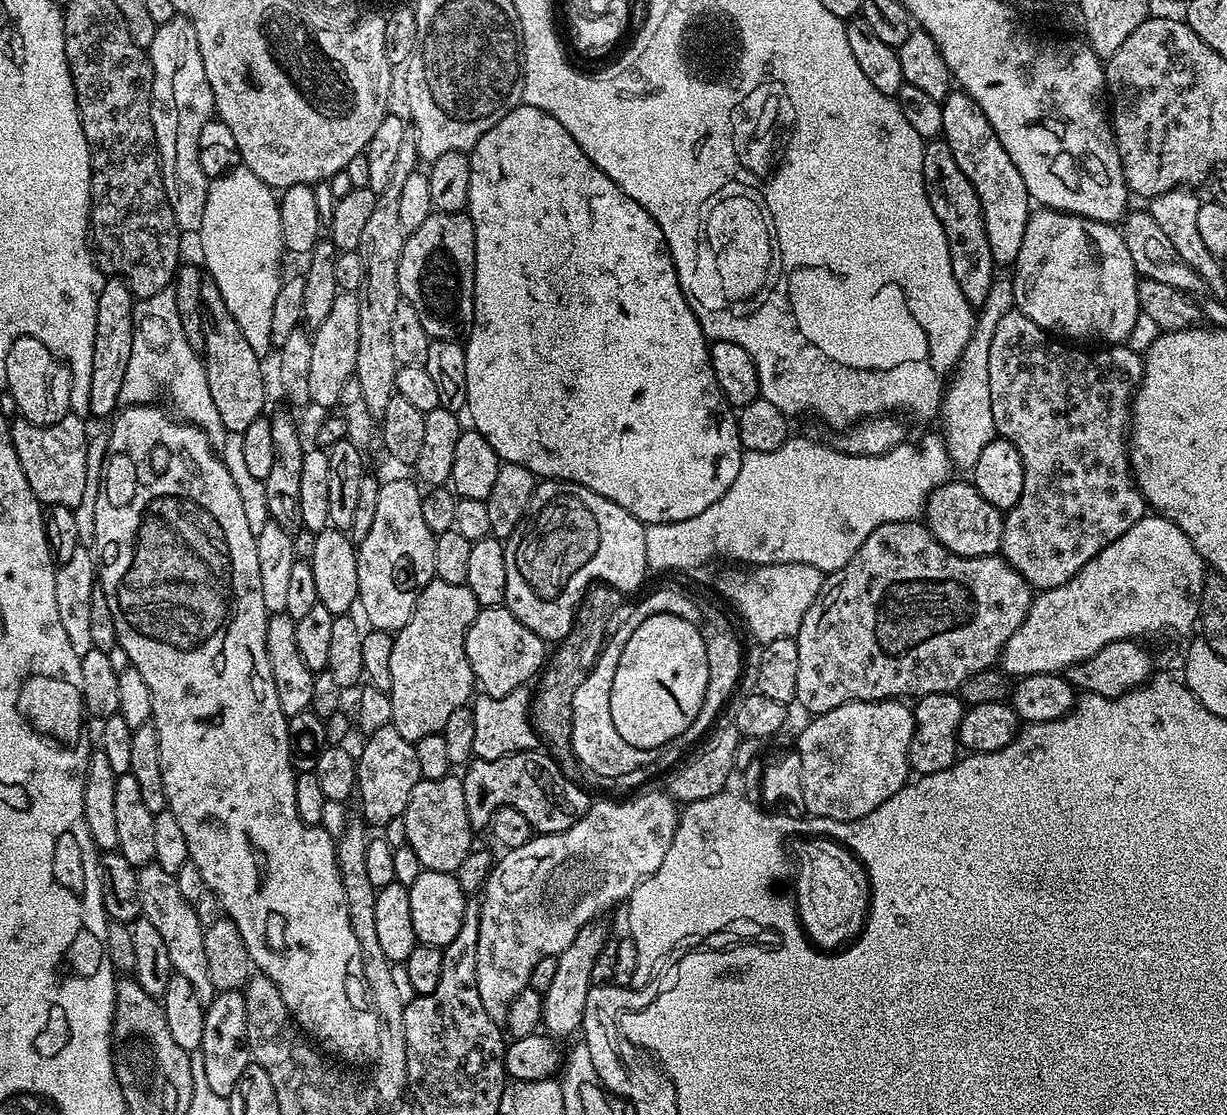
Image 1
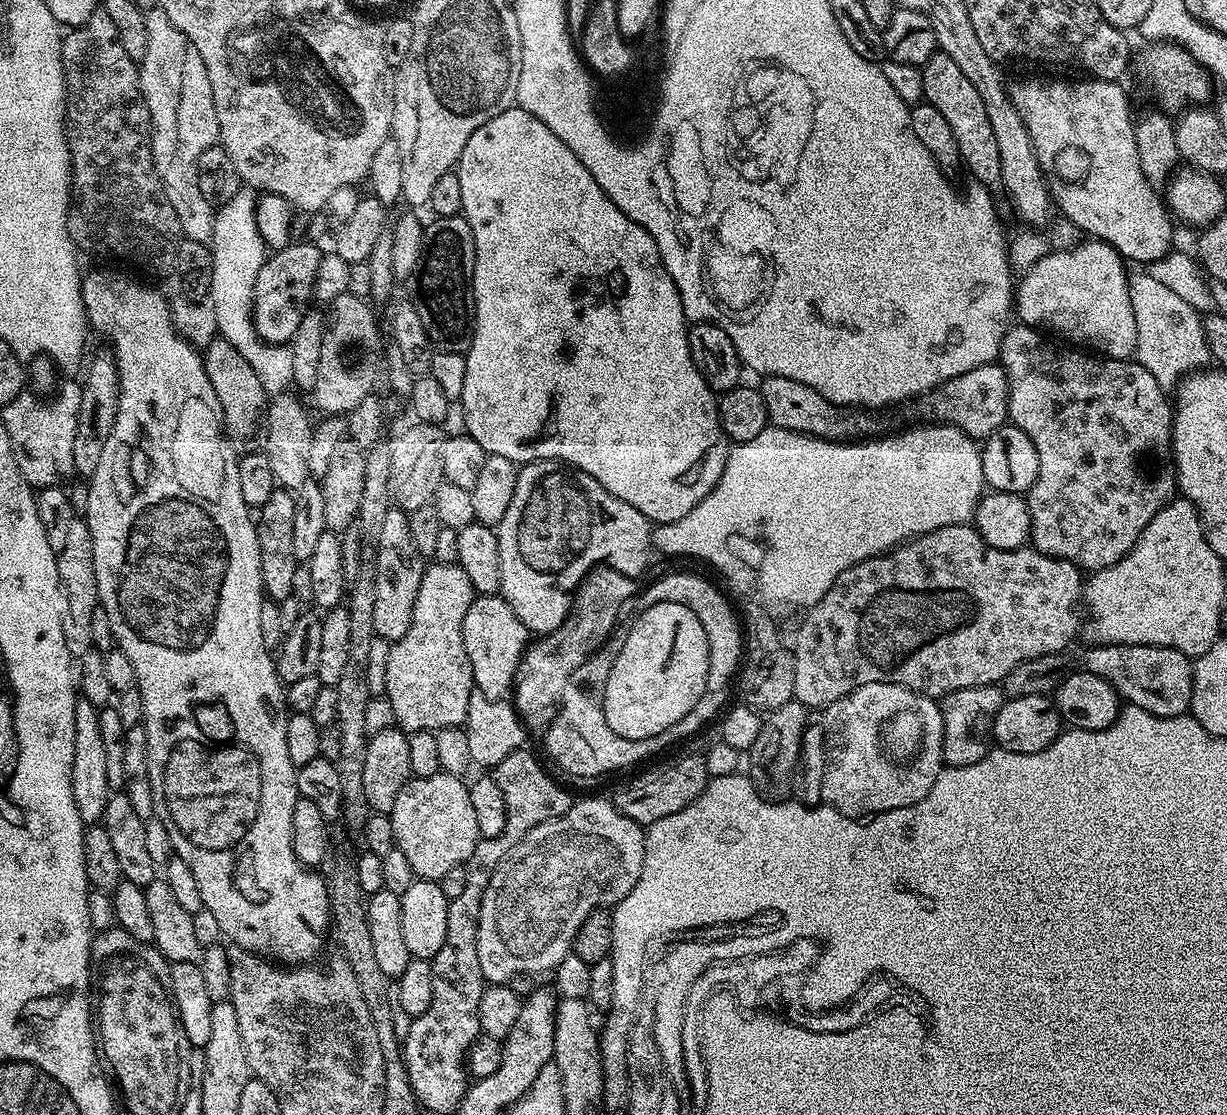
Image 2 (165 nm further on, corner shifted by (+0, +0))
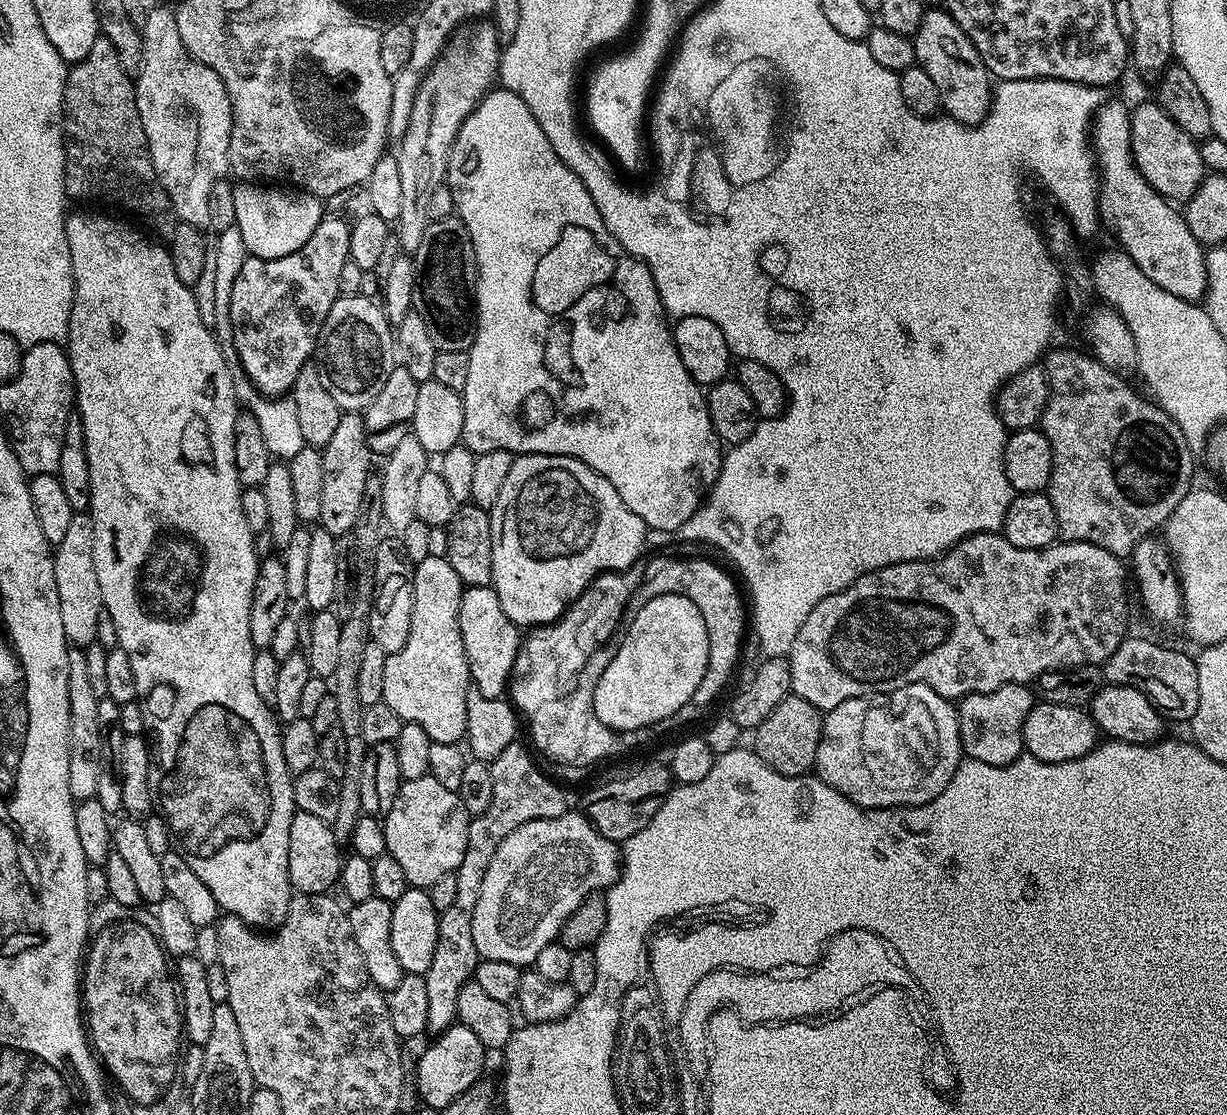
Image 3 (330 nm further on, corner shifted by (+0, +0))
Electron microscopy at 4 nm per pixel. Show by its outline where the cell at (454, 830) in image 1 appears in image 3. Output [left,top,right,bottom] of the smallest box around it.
[382,775,469,890]

